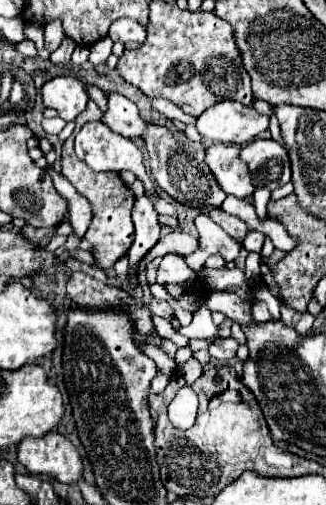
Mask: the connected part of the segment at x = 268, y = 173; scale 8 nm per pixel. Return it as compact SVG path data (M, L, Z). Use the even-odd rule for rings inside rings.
M272 138L254 140L240 150L240 160L248 164L252 172L252 184L256 188L276 190L290 182L290 160L286 150Z

